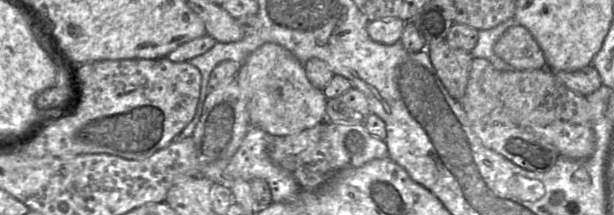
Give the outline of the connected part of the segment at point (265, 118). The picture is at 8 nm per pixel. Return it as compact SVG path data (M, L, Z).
M265 43L241 64L236 75L238 85L247 98L251 127L258 127L274 136L300 133L326 120L323 91L308 80L304 65L286 48Z

